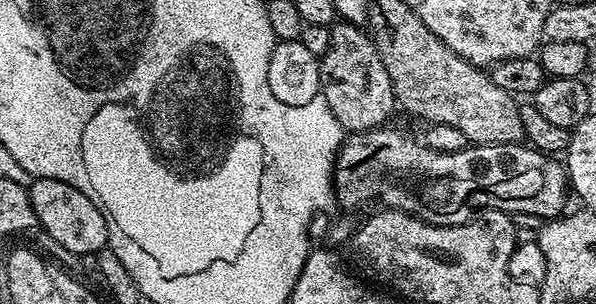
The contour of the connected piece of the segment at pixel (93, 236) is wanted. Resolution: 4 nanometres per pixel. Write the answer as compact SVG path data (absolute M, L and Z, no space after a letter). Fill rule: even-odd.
M33 179L29 187L29 196L31 197L31 205L37 214L40 230L45 230L63 250L70 251L73 255L90 254L89 256L98 251L106 250L109 241L109 226L105 223L105 212L95 206L86 195L79 193L79 189L54 179Z

